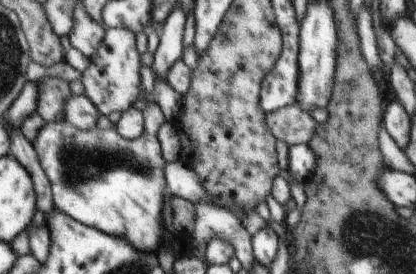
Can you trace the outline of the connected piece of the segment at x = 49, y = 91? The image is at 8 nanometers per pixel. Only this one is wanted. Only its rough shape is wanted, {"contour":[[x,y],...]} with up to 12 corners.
{"contour":[[42,76],[37,113],[45,122],[62,122],[69,83]]}

